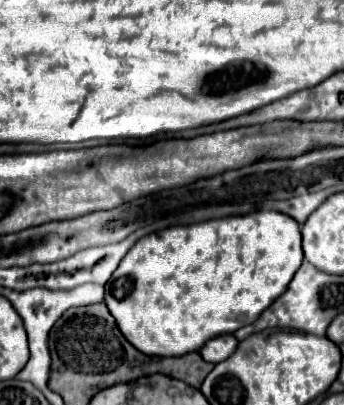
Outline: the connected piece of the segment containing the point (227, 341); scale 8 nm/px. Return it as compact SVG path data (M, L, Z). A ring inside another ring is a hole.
M222 334L222 336L216 336L214 340L208 340L200 348L200 356L206 362L218 364L218 362L226 360L236 350L236 346L238 346L238 340L234 338L234 334Z

